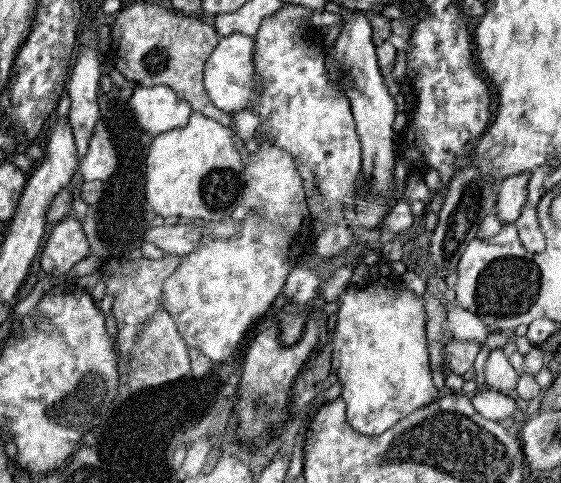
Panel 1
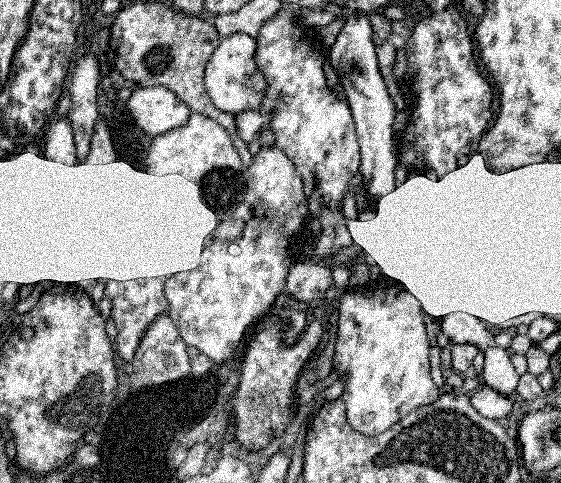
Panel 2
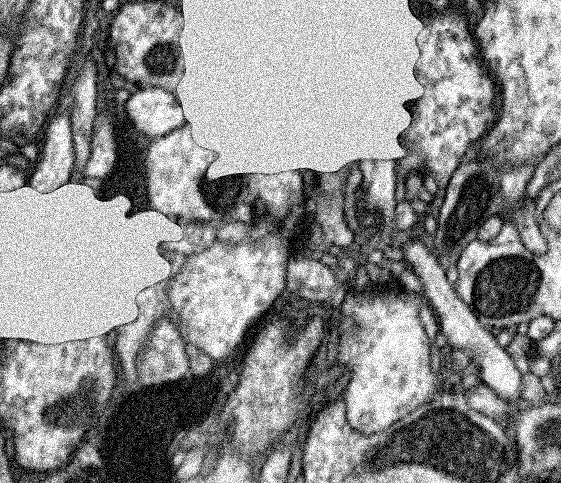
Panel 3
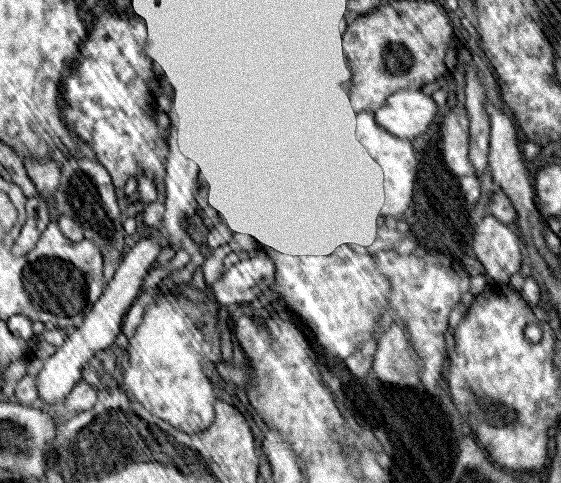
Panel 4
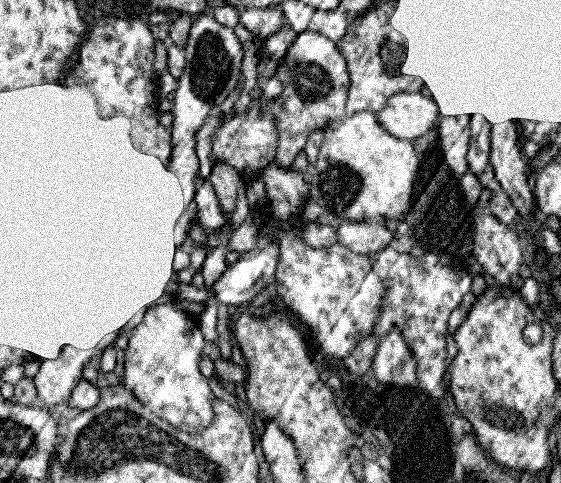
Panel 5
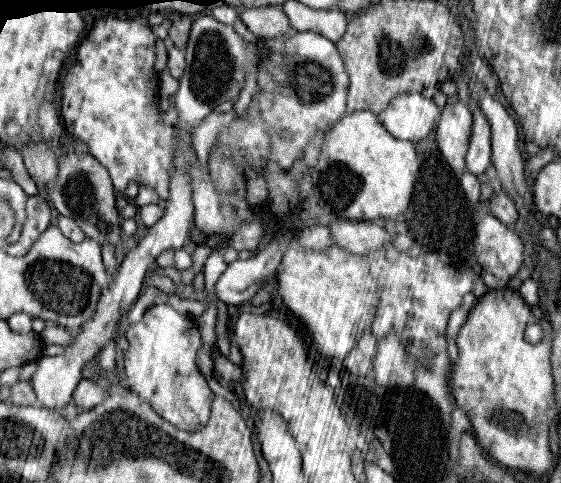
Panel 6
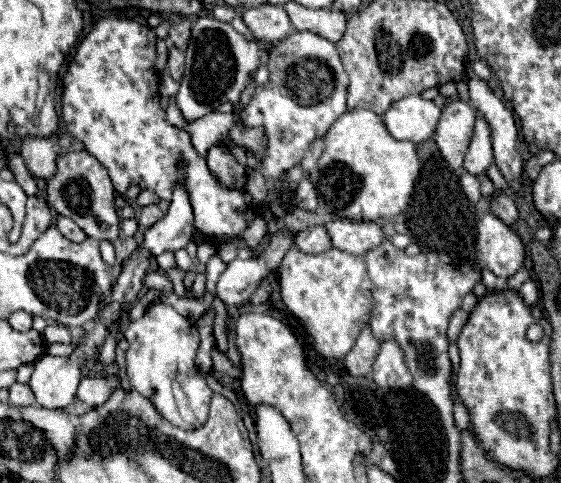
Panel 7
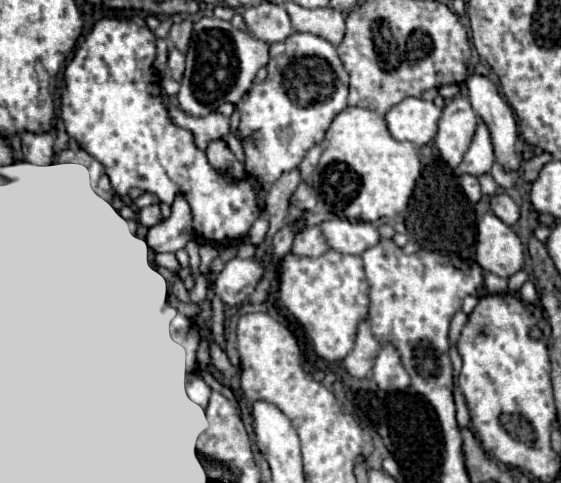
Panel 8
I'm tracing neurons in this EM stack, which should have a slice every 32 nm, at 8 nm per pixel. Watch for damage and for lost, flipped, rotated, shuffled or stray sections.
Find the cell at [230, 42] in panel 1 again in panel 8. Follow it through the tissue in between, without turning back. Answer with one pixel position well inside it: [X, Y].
[283, 118]

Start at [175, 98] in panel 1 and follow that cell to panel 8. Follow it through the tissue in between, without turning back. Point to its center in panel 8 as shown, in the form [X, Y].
[415, 120]

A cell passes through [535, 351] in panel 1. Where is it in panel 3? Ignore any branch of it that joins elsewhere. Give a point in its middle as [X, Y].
[540, 367]

